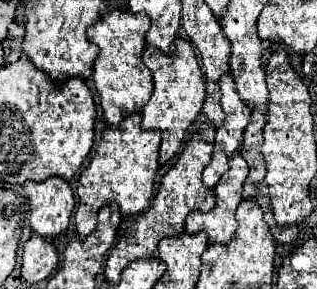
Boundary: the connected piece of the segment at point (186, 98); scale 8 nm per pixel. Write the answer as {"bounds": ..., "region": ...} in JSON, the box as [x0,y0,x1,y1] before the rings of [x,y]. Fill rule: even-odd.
{"bounds":[141,37,205,165],"region":[[[177,37],[175,43],[177,43],[175,57],[159,53],[157,49],[151,49],[151,47],[145,47],[145,51],[143,51],[143,63],[153,73],[153,95],[151,95],[149,103],[143,107],[141,117],[143,117],[143,129],[159,129],[161,131],[161,137],[163,137],[161,149],[159,149],[161,165],[165,165],[171,157],[177,155],[187,129],[199,117],[201,105],[205,101],[205,79],[203,79],[203,71],[197,63],[191,43],[187,43],[181,37]]]}

